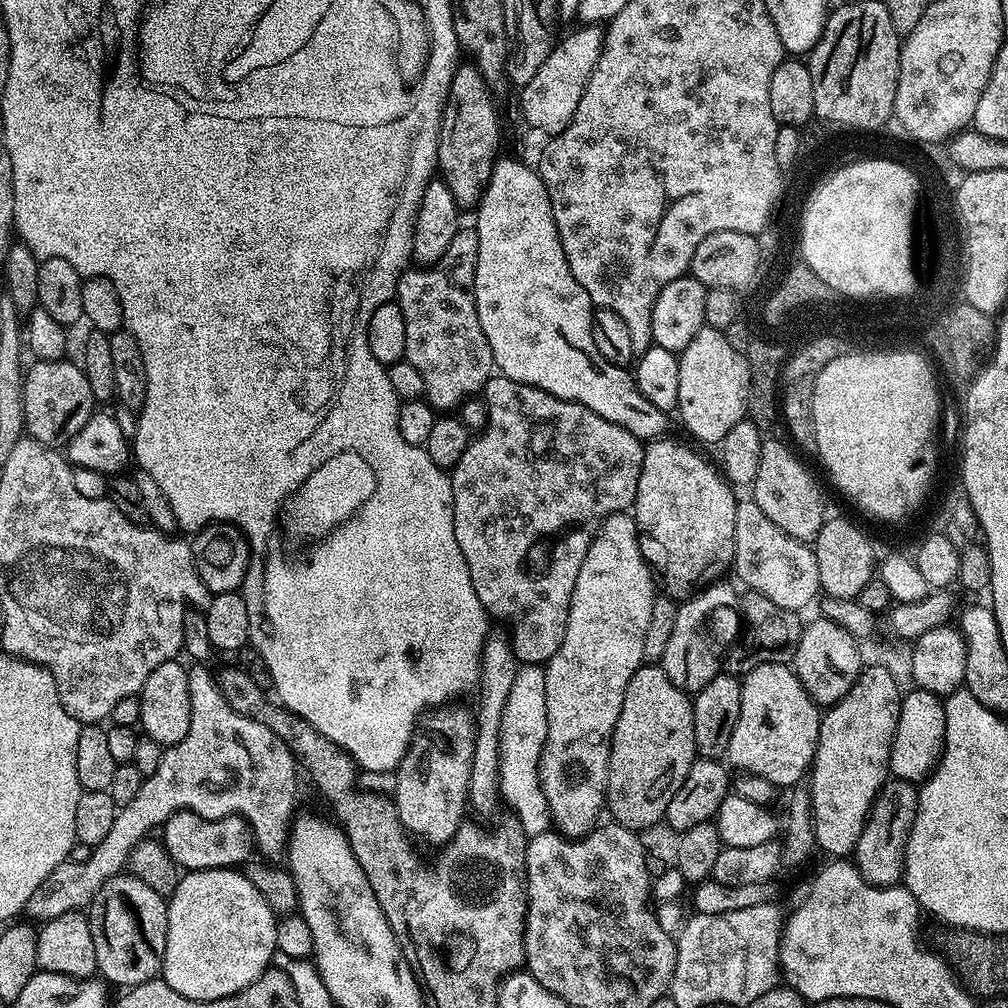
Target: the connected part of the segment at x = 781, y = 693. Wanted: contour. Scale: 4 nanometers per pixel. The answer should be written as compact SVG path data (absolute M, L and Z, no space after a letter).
M759 664L754 666L754 670L745 672L740 680L740 693L742 694L742 706L738 710L738 722L734 722L734 734L730 734L730 746L728 747L728 755L726 757L727 763L733 769L741 768L741 773L757 776L758 778L766 778L766 782L777 786L796 786L801 783L800 780L805 779L806 773L812 767L812 759L816 756L816 747L818 746L818 738L820 737L820 718L822 715L821 709L818 707L816 701L810 698L810 694L802 686L802 682L797 678L795 671L788 664Z

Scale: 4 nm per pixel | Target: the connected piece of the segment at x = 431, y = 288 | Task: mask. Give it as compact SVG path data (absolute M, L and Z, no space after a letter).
M464 226L454 234L446 254L434 265L423 270L403 272L396 287L395 303L400 305L402 318L406 318L406 350L404 359L418 374L422 374L424 396L437 410L456 410L465 400L483 393L484 383L494 374L490 342L482 334L474 298L474 274L478 266L478 234L475 227Z

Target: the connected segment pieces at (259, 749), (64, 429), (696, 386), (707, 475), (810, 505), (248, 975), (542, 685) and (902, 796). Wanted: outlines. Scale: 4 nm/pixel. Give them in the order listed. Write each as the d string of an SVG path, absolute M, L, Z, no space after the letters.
M191 665L188 668L188 685L190 686L190 730L186 730L186 738L182 738L182 742L177 744L169 744L164 749L162 754L162 763L158 765L158 770L154 770L154 774L144 777L142 782L142 790L138 790L134 802L130 802L126 808L121 808L117 811L114 818L114 826L110 830L110 834L106 834L106 838L102 838L102 842L98 842L91 849L92 852L85 860L76 860L77 858L69 858L63 860L58 866L54 866L54 870L50 870L50 874L46 878L46 882L42 882L42 886L38 886L38 890L34 890L34 894L30 894L28 903L26 905L26 916L29 921L43 922L45 920L53 920L58 918L58 914L66 914L67 912L75 912L77 910L84 910L92 903L92 899L98 894L98 890L102 890L102 886L106 882L110 882L110 878L121 875L125 871L128 855L130 850L134 850L134 846L139 840L145 839L149 835L151 828L159 829L164 825L168 819L175 814L175 812L190 811L198 814L207 820L217 820L218 818L226 818L227 816L243 816L248 821L249 826L252 827L252 835L255 843L267 854L269 857L276 858L276 855L285 851L290 825L294 819L296 808L296 772L298 773L298 761L287 746L282 742L282 738L278 738L278 734L274 734L271 728L268 728L262 722L254 722L254 718L246 718L238 710L234 710L230 706L230 702L226 702L226 698L222 698L222 694L216 685L215 675L211 671L207 672L202 665Z
M36 360L24 373L24 430L47 448L63 449L98 408L81 365L70 361Z
M702 327L694 342L679 353L678 417L688 432L704 444L719 445L730 426L745 419L748 410L748 364L744 356L725 338L719 328Z
M668 439L644 444L634 519L644 561L654 569L662 588L664 583L663 591L683 602L701 588L717 583L723 577L720 575L735 565L734 510L738 496L732 493L733 485L694 449Z
M764 440L762 454L758 458L758 474L750 486L750 498L758 502L762 514L778 526L778 530L786 530L790 538L805 542L815 541L818 530L822 530L826 519L824 500L820 497L820 488L808 468L795 456L791 447L787 448L780 440Z
M203 868L197 872L191 870L185 871L181 875L174 894L168 900L168 933L166 934L162 979L171 988L178 990L178 994L182 994L186 998L194 998L195 1000L217 1000L223 996L234 994L246 986L250 986L250 982L257 980L272 963L272 955L276 952L277 919L276 913L268 905L266 898L262 898L262 894L258 894L258 890L254 890L254 886L250 886L250 882L244 876L243 871L237 870L236 868Z
M525 664L517 671L510 698L502 710L500 726L500 796L513 808L515 819L531 838L553 827L552 815L540 785L540 755L546 742L546 682L544 668L539 664Z
M889 778L884 781L879 796L872 804L868 821L864 823L862 838L858 838L858 846L854 853L856 869L868 884L877 884L879 888L886 888L901 883L908 835L914 826L919 797L917 785L911 780Z

